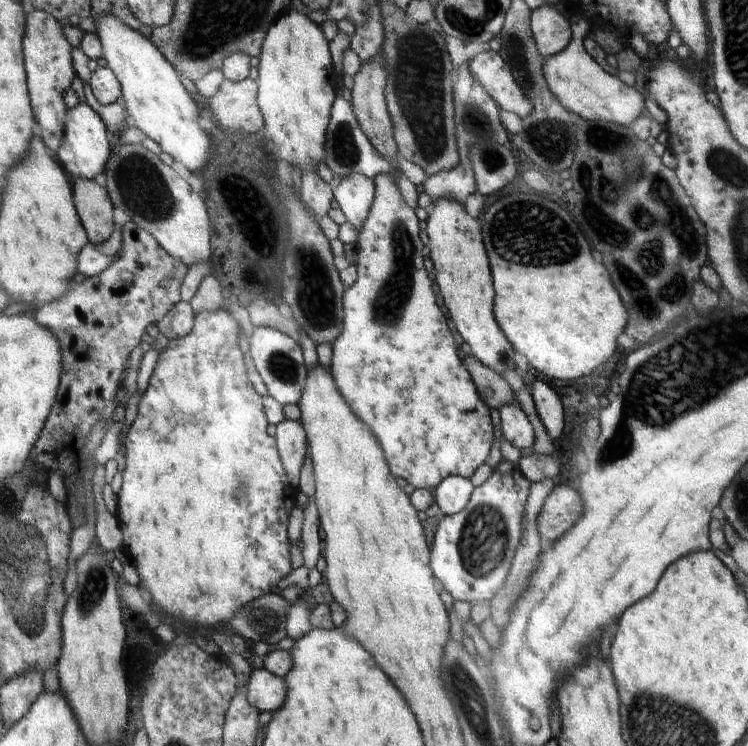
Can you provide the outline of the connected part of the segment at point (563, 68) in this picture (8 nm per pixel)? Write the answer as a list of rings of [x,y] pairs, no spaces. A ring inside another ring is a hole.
[[[572,14],[570,18],[574,29],[574,38],[570,46],[554,56],[543,58],[543,73],[547,79],[548,88],[551,88],[560,104],[563,104],[568,112],[589,121],[602,119],[620,126],[631,127],[632,122],[642,116],[646,107],[646,98],[636,88],[627,85],[620,80],[619,76],[601,66],[584,48],[582,40],[592,31],[591,22],[576,14]]]

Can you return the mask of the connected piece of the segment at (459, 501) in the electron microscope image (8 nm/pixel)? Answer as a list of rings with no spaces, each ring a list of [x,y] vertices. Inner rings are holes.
[[[454,475],[444,479],[433,491],[434,501],[443,512],[442,516],[460,512],[468,504],[474,489],[470,478]]]

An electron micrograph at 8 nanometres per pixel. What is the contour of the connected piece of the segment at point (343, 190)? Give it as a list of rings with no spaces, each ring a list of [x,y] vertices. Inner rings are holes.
[[[356,172],[333,185],[333,198],[352,228],[360,230],[367,222],[375,202],[375,181]]]

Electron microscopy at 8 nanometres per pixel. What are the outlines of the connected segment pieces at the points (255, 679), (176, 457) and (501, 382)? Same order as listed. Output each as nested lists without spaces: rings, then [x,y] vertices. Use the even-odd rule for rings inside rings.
[[[252,668],[248,688],[248,701],[260,712],[276,712],[287,703],[287,681],[268,670]]]
[[[222,309],[216,312],[200,312],[195,314],[192,332],[184,338],[169,340],[168,348],[162,349],[156,367],[151,375],[149,387],[144,393],[139,405],[139,413],[136,420],[126,433],[127,464],[124,472],[124,490],[120,494],[120,522],[124,530],[128,548],[126,556],[132,559],[130,552],[136,552],[134,558],[140,568],[142,582],[152,590],[154,602],[166,610],[168,614],[174,614],[176,618],[182,618],[186,622],[194,622],[196,626],[211,626],[220,631],[224,624],[242,608],[242,604],[250,604],[252,600],[260,598],[262,594],[270,594],[270,584],[276,584],[282,576],[290,572],[288,562],[288,536],[286,536],[286,524],[288,524],[288,512],[294,508],[294,504],[286,504],[286,492],[288,492],[288,476],[286,468],[282,468],[283,460],[279,454],[279,448],[274,438],[266,434],[266,410],[262,410],[262,398],[254,392],[254,386],[250,384],[242,352],[238,348],[238,324],[236,320]]]
[[[465,354],[462,364],[466,366],[466,370],[470,376],[475,378],[475,384],[479,386],[479,394],[487,403],[489,408],[500,408],[504,404],[515,403],[515,391],[501,374],[494,372],[492,368],[484,366],[476,356]]]

